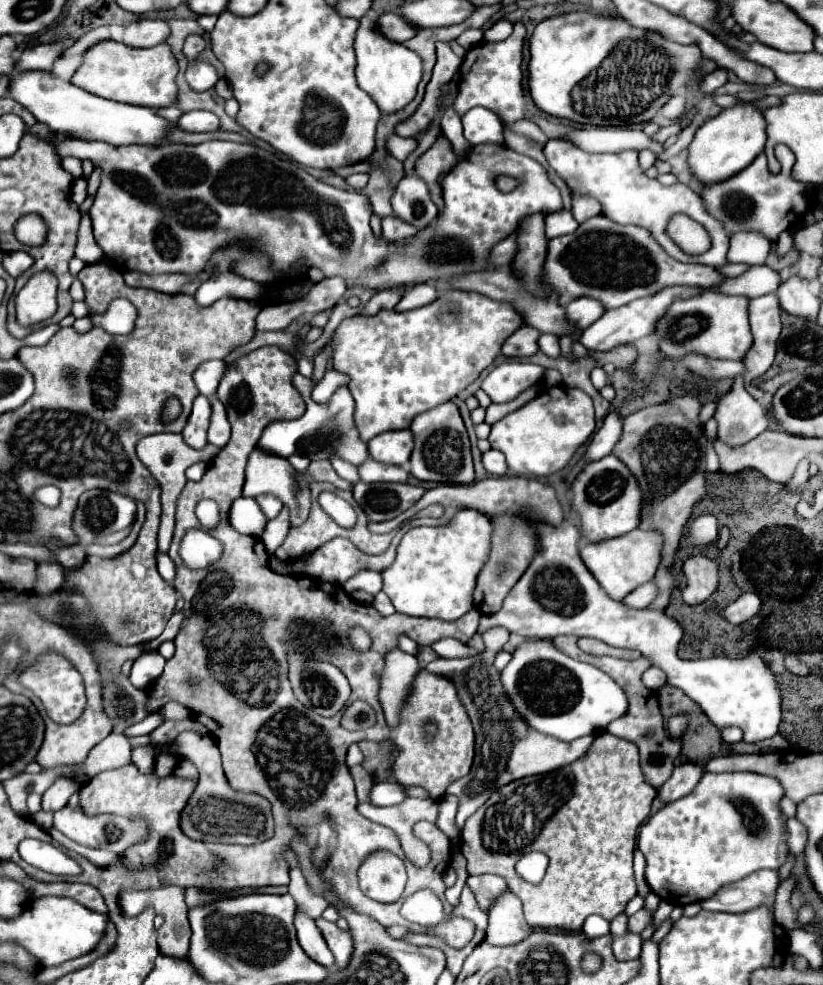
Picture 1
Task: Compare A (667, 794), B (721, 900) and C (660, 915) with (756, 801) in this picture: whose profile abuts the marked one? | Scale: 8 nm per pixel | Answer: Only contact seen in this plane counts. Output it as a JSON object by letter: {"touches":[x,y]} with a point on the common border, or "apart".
{"A":{"touches":[688,793]},"B":{"touches":[738,880]},"C":{"touches":[668,902]}}

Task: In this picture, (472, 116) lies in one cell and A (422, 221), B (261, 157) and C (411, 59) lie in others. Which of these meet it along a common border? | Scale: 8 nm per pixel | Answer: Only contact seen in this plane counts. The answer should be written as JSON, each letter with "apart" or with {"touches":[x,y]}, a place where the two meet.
{"A":"apart","B":{"touches":[487,143]},"C":"apart"}

